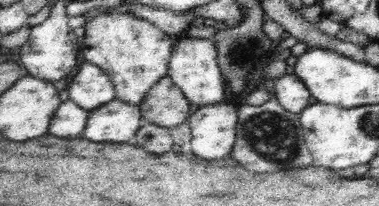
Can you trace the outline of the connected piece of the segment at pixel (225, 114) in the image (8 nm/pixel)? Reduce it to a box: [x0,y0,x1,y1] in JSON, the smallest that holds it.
[187,103,238,160]

